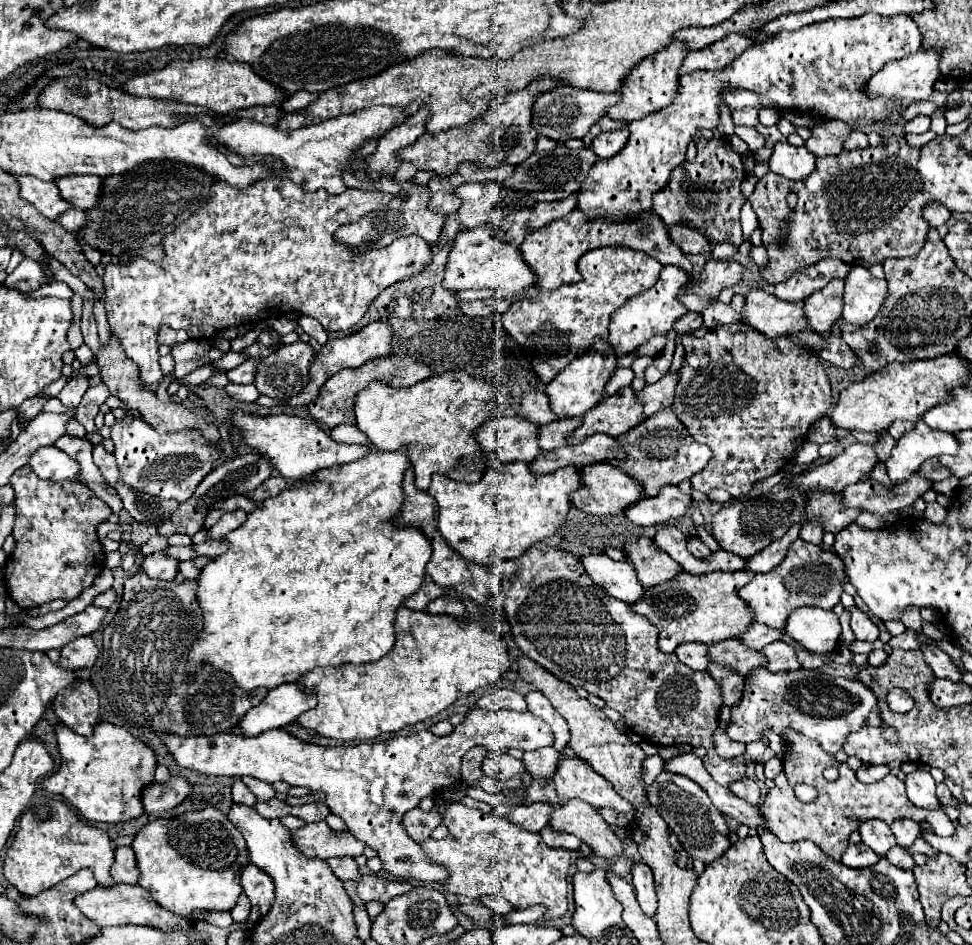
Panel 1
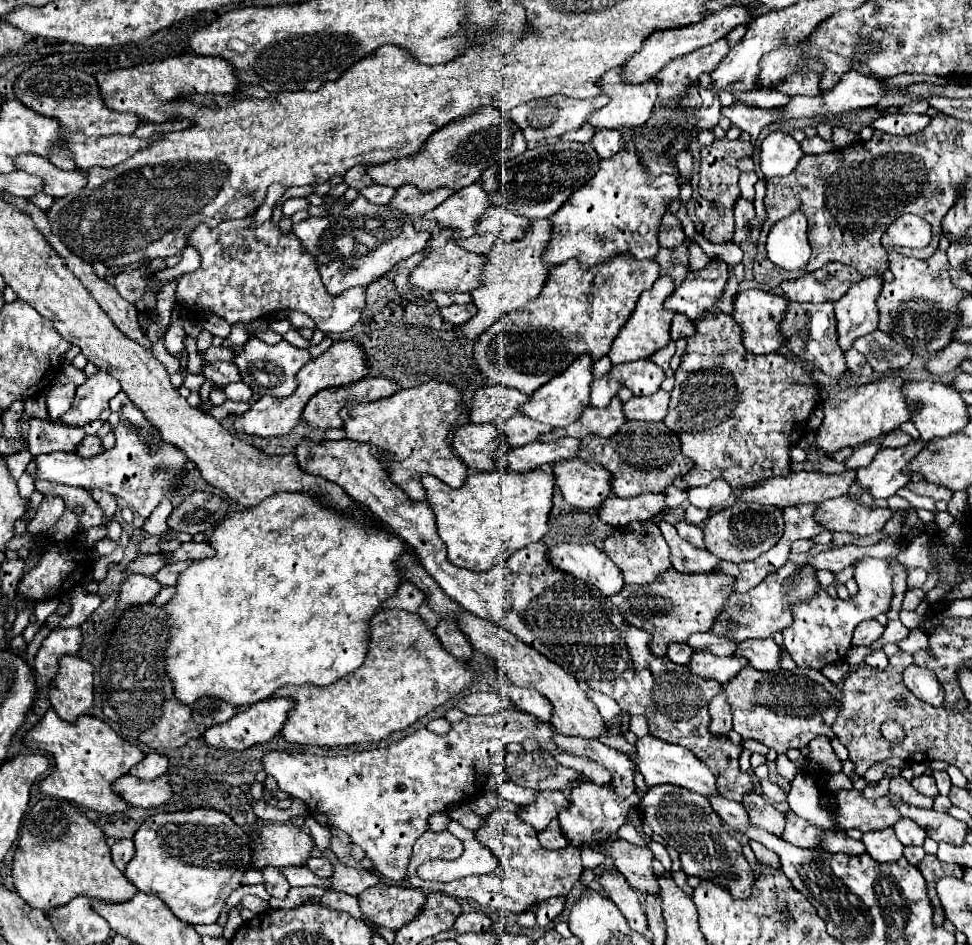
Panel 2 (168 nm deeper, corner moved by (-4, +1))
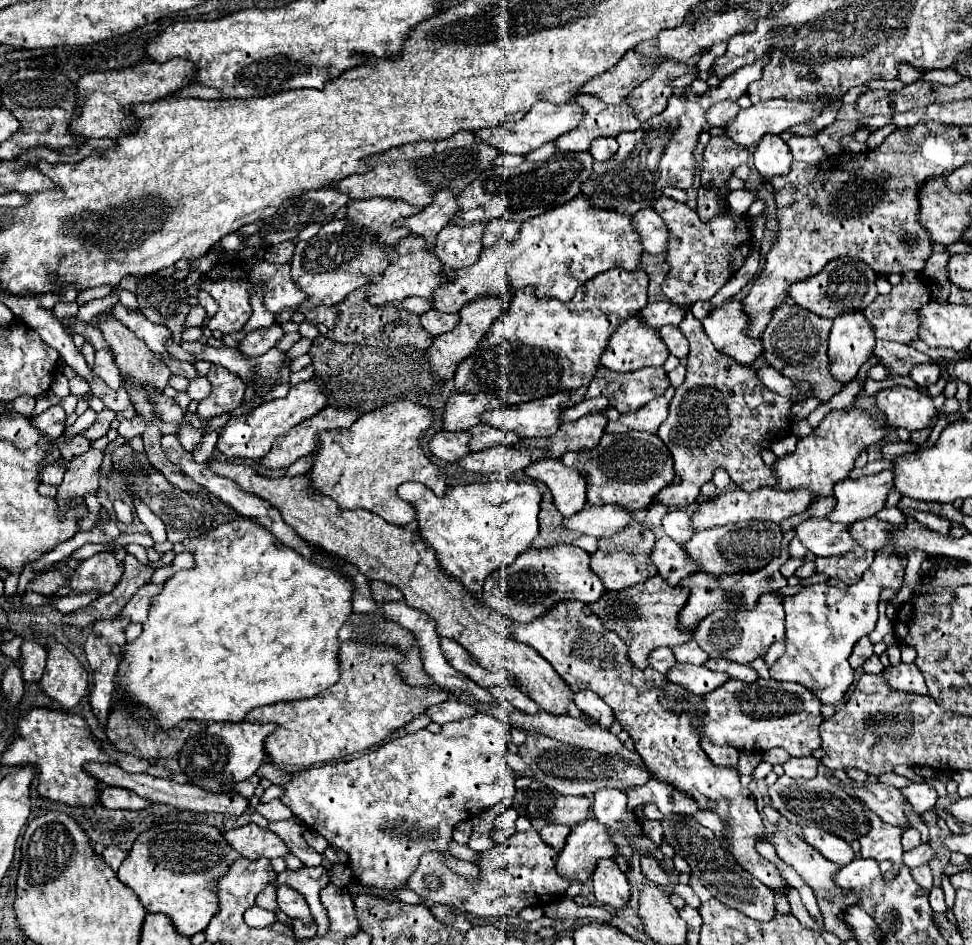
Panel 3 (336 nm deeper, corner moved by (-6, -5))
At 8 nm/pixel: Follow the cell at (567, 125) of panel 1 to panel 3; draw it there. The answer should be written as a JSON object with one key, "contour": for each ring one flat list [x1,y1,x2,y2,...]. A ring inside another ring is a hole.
{"contour":[[539,101,531,107,531,111,515,121,515,123,505,123,503,127,493,127,493,129,479,129,477,137,493,147,497,147,501,153,507,155,515,155,515,153,531,153,537,147,541,147,547,141,555,141,559,135,565,135,567,131,575,129,583,119,583,111,579,111,577,103,565,103,565,105,555,105,555,103,547,103,547,101]]}

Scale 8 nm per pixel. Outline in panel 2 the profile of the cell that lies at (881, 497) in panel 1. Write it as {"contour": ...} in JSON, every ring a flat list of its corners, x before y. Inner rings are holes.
{"contour":[[847,495,823,501,821,505,817,505,813,513,813,519,819,525,823,525,823,529,831,533,847,531,861,537,881,531,883,525,889,521,889,517,891,517,891,509,881,509,881,507,869,509,857,503,855,499,849,501]]}

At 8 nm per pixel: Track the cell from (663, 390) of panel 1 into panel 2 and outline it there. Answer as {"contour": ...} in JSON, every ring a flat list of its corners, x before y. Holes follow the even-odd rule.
{"contour":[[659,389,649,397,631,397,623,403,623,415,627,421,663,421,669,405,669,393]]}

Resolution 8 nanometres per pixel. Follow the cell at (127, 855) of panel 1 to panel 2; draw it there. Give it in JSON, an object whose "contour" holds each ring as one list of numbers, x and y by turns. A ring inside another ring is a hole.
{"contour":[[121,839,121,841,115,841,115,845,111,847,111,857,113,857,113,863,117,865,117,869,125,869,127,861,133,859,133,853,135,853,135,847,133,847,133,841,131,839]]}

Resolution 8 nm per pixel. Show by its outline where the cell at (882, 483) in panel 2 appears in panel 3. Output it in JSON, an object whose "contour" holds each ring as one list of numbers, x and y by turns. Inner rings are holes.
{"contour":[[893,471,859,477,857,481,839,481,833,491,837,507,827,519,837,523,855,523,859,519,873,517,885,507,887,495,893,487]]}

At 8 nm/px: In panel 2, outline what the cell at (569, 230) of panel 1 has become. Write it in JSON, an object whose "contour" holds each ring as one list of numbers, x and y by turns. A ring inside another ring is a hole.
{"contour":[[535,219,531,221,525,235,513,243,505,243,503,239,497,239,493,249,485,255,487,263,483,267,483,283,471,291,471,301,477,307,477,313,461,325,461,333,467,339,479,337,489,325,499,321,503,315,521,309,527,301,537,297,541,291,541,285,545,285,545,277,549,269,545,269,541,261,541,253,545,251,545,245,549,243,549,223,547,219]]}

